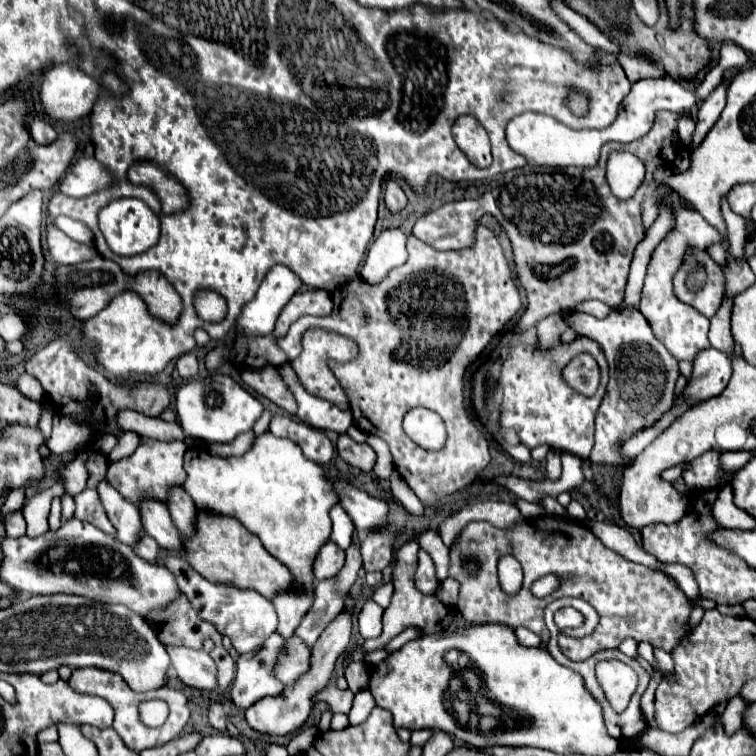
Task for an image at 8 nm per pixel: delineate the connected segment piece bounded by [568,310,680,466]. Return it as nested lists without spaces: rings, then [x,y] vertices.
[[[612,310],[604,320],[596,320],[590,314],[568,314],[568,324],[586,338],[592,338],[604,352],[608,366],[610,366],[610,382],[606,388],[606,396],[596,412],[596,444],[590,454],[590,460],[596,464],[612,464],[618,466],[624,462],[620,456],[620,442],[634,436],[638,430],[652,426],[656,420],[660,420],[670,406],[674,404],[674,384],[680,374],[678,360],[664,348],[664,344],[652,334],[646,318],[640,310]]]

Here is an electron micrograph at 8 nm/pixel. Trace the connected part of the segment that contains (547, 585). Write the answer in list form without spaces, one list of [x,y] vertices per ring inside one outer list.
[[[552,574],[552,576],[542,576],[542,578],[538,578],[538,580],[532,584],[532,594],[534,594],[536,598],[546,598],[546,596],[550,596],[552,592],[556,592],[556,590],[560,588],[560,584],[562,584],[562,578],[556,576],[556,574]]]

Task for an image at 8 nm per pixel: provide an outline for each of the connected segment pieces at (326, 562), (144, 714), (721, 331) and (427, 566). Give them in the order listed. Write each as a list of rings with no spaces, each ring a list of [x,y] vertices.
[[[326,542],[320,550],[316,564],[314,564],[314,576],[316,580],[332,578],[340,568],[344,566],[344,550],[340,550],[336,544]]]
[[[152,700],[152,702],[144,702],[140,704],[140,720],[146,726],[162,726],[168,718],[168,706],[162,700]]]
[[[724,298],[718,312],[712,316],[708,340],[711,347],[734,354],[734,341],[730,331],[730,310],[732,310],[732,298]]]
[[[420,548],[420,554],[418,554],[418,570],[416,570],[414,582],[416,582],[416,588],[424,594],[434,594],[434,590],[438,586],[436,566],[434,566],[430,554],[422,548]]]

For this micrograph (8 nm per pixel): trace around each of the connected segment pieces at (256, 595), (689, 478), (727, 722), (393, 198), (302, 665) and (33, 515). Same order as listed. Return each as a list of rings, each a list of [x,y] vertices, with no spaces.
[[[166,554],[162,558],[162,566],[166,566],[180,584],[180,590],[186,594],[198,616],[210,622],[222,636],[228,636],[238,654],[254,652],[262,648],[266,638],[276,632],[276,610],[270,600],[266,600],[260,592],[252,588],[238,588],[234,584],[214,584],[202,578],[198,572],[190,568],[190,564],[178,554]]]
[[[706,452],[700,458],[692,460],[684,472],[684,482],[688,490],[710,490],[720,478],[720,462],[716,452]]]
[[[736,696],[736,698],[732,698],[728,702],[728,706],[726,706],[724,714],[722,714],[722,722],[724,722],[726,732],[734,732],[740,726],[740,720],[742,720],[744,712],[748,710],[748,706],[750,706],[750,702],[744,700],[742,696]]]
[[[390,180],[388,186],[386,186],[384,202],[386,202],[386,206],[388,206],[388,210],[392,214],[398,214],[398,212],[402,212],[406,208],[406,194],[402,192],[400,184],[396,184],[394,180]]]
[[[298,636],[286,640],[286,654],[280,658],[278,676],[284,684],[294,684],[312,668],[312,648],[304,644]]]
[[[57,482],[48,490],[42,490],[38,492],[36,496],[28,498],[22,506],[22,514],[26,518],[26,524],[28,524],[28,536],[30,538],[36,538],[40,536],[42,532],[48,532],[50,526],[48,526],[48,512],[50,512],[50,502],[52,498],[58,495],[63,495],[65,492],[64,486]]]

